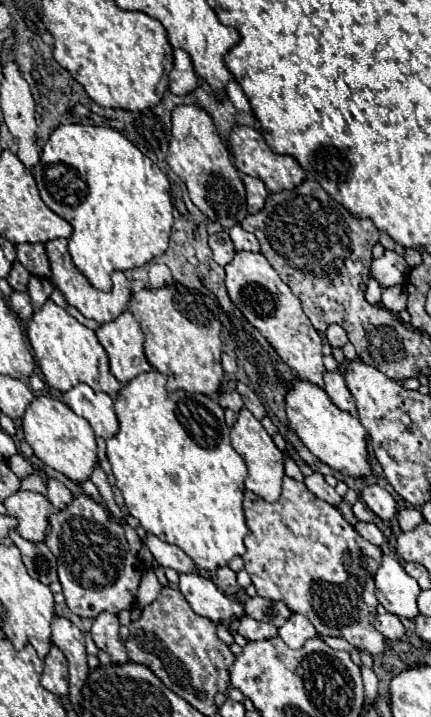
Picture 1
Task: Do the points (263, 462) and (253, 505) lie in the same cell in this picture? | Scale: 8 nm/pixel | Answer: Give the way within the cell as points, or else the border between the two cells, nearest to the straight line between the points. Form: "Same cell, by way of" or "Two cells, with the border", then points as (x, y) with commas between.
Two cells, with the border (245, 490), (254, 492), (254, 494), (268, 502), (276, 502), (276, 500), (280, 499), (285, 475)

